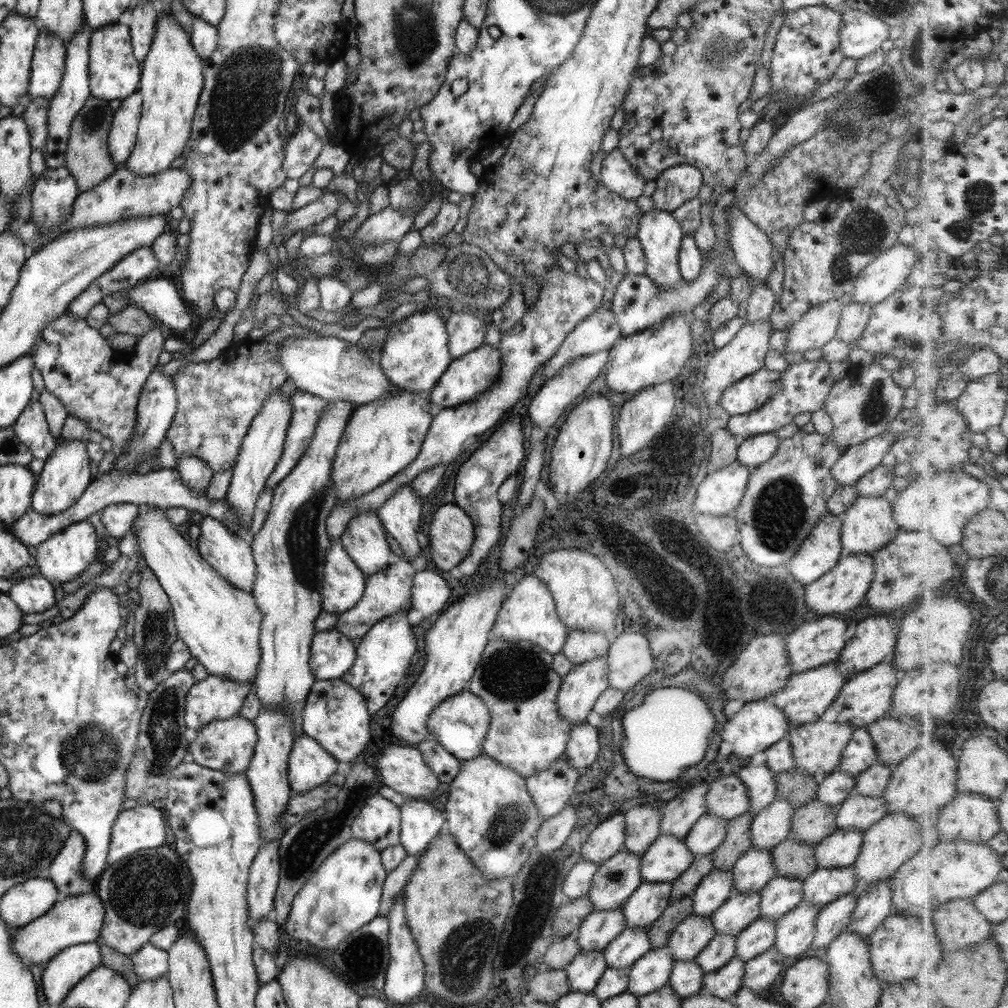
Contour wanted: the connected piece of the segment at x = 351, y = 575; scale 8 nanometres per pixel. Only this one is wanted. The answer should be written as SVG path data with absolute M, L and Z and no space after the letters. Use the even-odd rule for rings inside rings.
M331 537L326 550L320 590L322 610L336 616L353 608L363 597L367 577L355 566L339 537Z

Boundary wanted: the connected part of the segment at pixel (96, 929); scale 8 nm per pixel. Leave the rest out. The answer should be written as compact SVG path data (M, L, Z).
M90 888L81 894L73 894L56 902L45 915L39 916L23 928L10 932L10 951L21 961L45 966L60 950L74 944L97 940L103 924L103 905L95 890Z

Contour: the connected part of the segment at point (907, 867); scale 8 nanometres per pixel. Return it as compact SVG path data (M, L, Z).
M942 840L936 848L919 850L906 860L889 879L893 914L924 916L933 914L942 904L955 899L972 899L1001 882L1003 857L985 842Z

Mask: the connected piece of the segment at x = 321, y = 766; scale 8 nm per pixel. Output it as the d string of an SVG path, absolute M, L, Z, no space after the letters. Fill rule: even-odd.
M295 736L288 758L289 789L297 795L311 791L327 782L336 772L337 763L312 738Z

